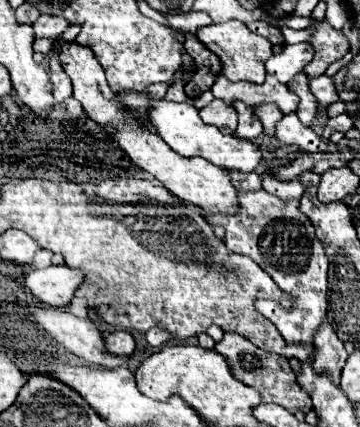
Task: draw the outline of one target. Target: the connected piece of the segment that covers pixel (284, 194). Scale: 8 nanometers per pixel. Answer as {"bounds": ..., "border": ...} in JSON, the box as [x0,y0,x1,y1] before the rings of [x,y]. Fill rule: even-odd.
{"bounds":[263,177,305,201],"border":[[[263,177],[263,189],[273,193],[275,197],[279,197],[281,201],[291,201],[291,199],[301,199],[301,195],[305,193],[303,185],[299,181],[287,181],[287,183],[281,183],[277,179],[271,179],[271,177]]]}

